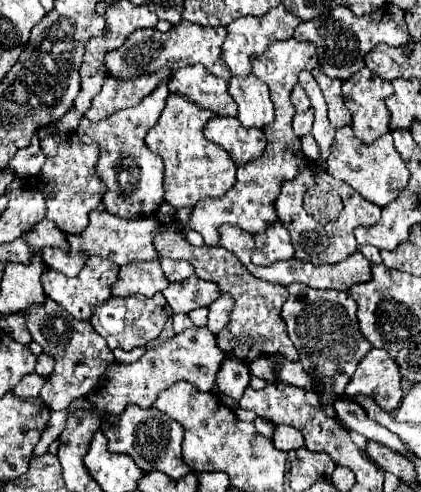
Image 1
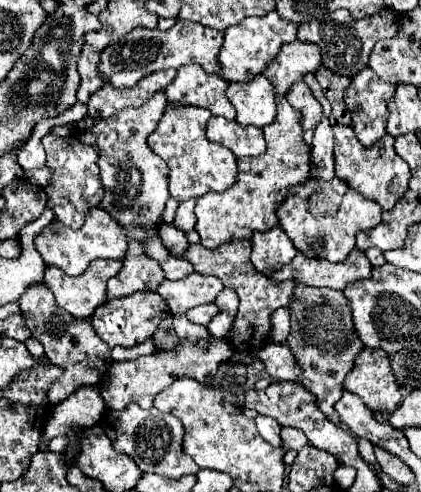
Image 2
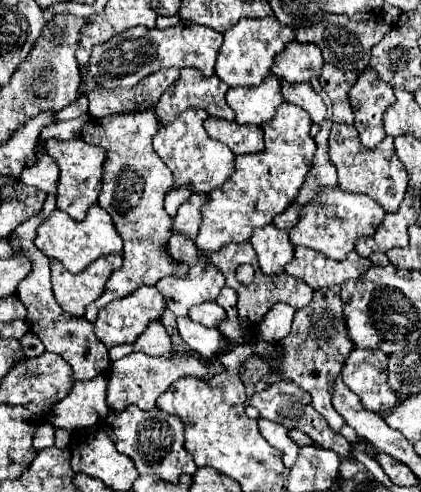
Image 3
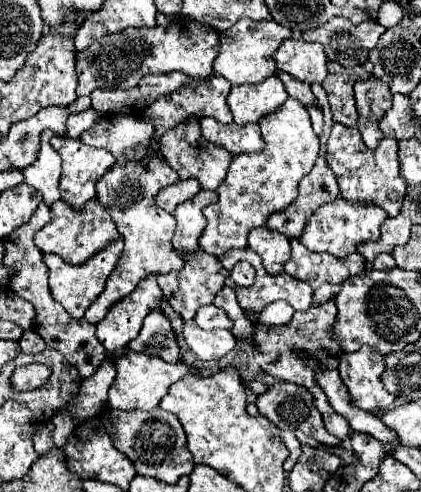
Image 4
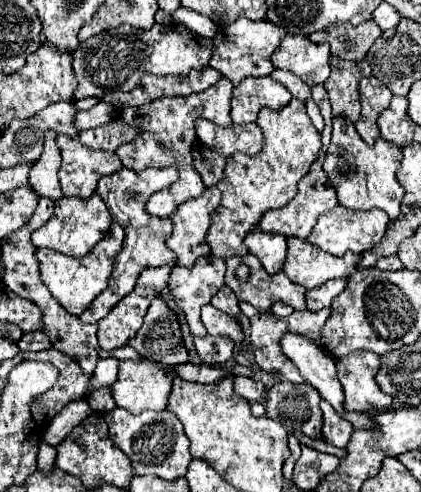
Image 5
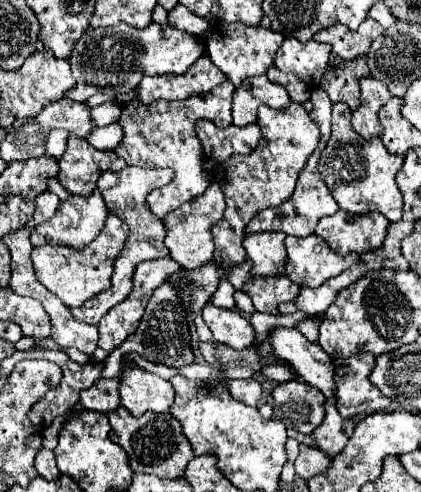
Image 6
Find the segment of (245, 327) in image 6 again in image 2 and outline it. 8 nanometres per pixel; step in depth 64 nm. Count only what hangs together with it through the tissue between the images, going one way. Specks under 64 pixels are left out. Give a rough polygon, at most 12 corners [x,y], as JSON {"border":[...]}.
{"border":[[216,304],[192,308],[186,316],[194,324],[206,326],[218,310]]}

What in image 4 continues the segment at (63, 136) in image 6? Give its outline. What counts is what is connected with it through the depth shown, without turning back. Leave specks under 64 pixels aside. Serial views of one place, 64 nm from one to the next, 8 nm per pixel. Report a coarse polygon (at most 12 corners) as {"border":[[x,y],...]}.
{"border":[[52,130],[40,136],[36,164],[24,168],[24,182],[44,194],[44,204],[58,198],[62,160],[50,138]]}

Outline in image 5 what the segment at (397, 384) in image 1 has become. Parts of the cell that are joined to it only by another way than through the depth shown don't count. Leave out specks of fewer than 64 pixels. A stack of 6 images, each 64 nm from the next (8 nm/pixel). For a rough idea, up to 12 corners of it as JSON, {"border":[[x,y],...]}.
{"border":[[352,352],[336,360],[344,408],[374,416],[392,396],[376,384],[380,356]]}

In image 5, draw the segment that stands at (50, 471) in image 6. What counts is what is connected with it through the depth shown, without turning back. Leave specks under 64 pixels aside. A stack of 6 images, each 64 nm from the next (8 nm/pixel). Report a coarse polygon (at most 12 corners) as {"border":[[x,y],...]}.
{"border":[[40,440],[38,468],[52,470],[56,448]]}

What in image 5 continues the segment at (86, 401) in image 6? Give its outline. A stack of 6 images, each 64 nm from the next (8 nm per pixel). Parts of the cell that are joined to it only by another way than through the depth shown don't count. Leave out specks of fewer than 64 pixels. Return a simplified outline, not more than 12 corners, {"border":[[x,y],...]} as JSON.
{"border":[[110,388],[88,394],[94,412],[108,412],[116,406]]}

